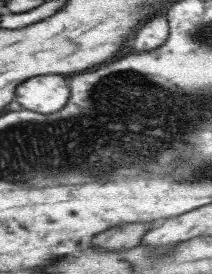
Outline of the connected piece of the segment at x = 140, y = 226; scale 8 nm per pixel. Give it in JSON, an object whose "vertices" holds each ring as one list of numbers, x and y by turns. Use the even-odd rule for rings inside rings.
{"vertices":[[131,223,131,225,117,225,117,227,111,227,99,235,93,237,93,245,101,247,101,249,107,249,107,251,121,251,123,249,131,249,139,243,139,239,143,237,143,233,147,229,151,229,153,223]]}

